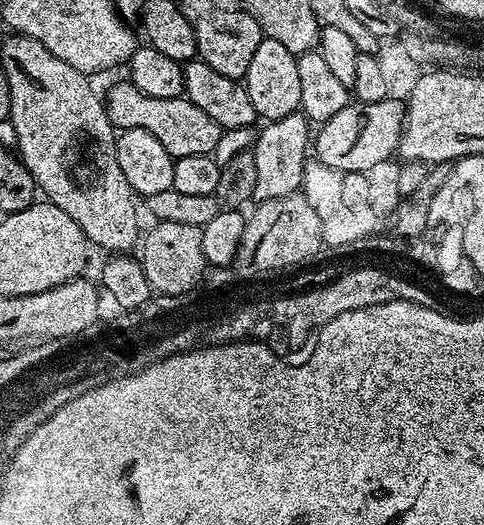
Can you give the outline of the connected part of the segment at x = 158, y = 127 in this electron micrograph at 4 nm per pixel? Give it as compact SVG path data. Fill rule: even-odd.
M127 82L116 84L106 93L104 100L105 110L108 112L109 122L116 130L125 128L137 128L146 130L162 142L164 149L173 158L189 156L190 154L202 154L210 156L214 146L218 146L218 138L222 129L210 114L205 114L194 106L184 96L178 98L150 98L150 94L142 94L138 86Z

